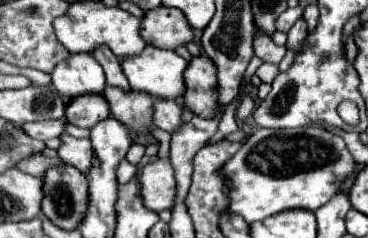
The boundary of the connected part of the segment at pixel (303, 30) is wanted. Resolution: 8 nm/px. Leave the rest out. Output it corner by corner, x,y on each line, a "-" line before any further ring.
297,19
297,23
289,29
289,39
287,39
287,47
293,49
297,53
297,47
301,47
303,39
307,35
307,23
305,19

